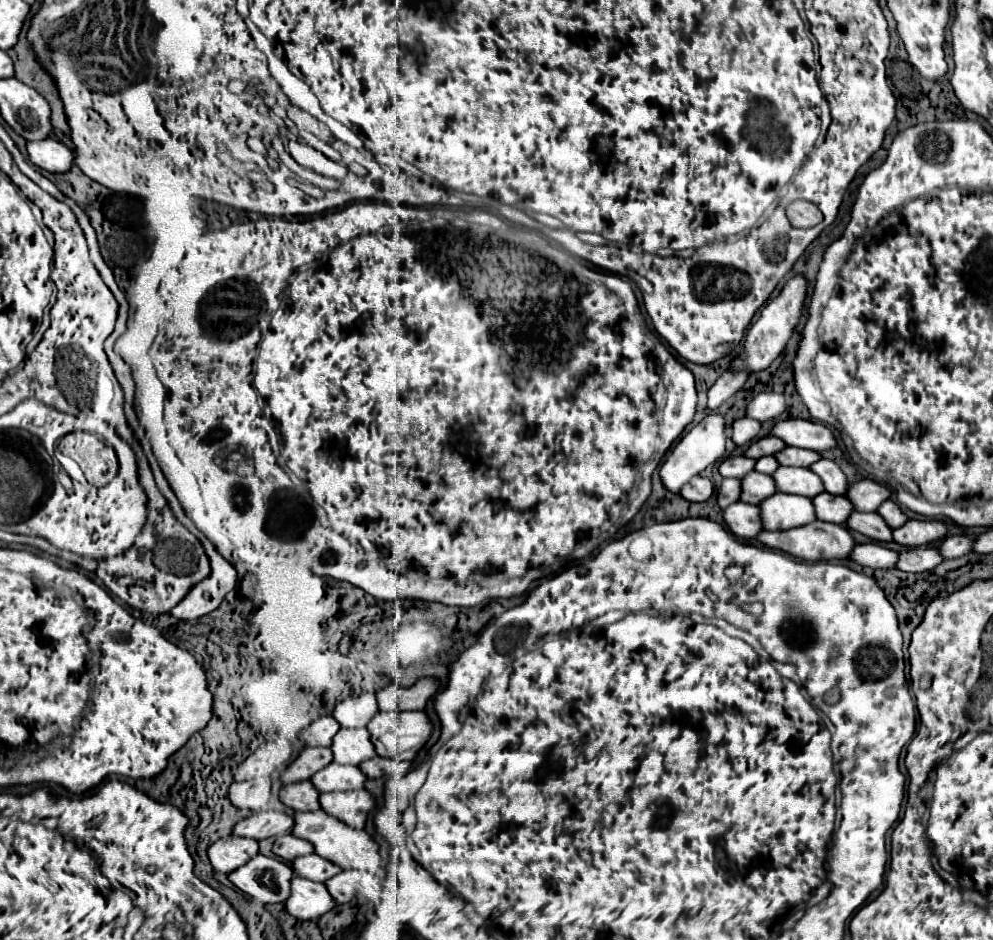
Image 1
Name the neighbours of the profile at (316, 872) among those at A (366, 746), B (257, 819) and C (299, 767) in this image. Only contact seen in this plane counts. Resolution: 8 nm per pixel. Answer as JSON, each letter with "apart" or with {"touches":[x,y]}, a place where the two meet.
{"A":"apart","B":"apart","C":"apart"}

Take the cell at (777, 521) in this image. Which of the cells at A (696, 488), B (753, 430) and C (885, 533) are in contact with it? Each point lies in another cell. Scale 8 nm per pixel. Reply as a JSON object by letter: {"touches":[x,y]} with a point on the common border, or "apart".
{"A":"apart","B":"apart","C":"apart"}

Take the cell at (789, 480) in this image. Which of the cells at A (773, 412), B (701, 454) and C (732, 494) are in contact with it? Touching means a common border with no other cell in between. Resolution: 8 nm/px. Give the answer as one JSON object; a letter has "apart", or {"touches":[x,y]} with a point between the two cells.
{"A":"apart","B":"apart","C":"apart"}

